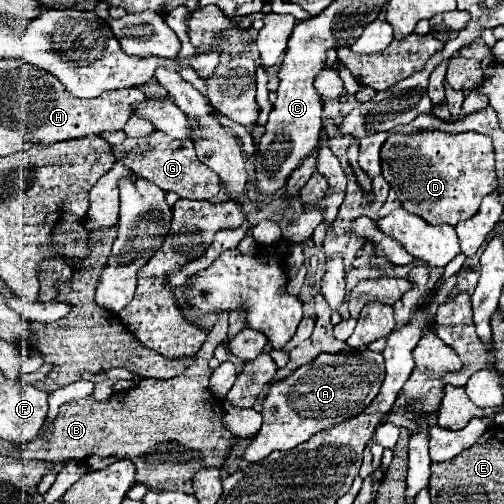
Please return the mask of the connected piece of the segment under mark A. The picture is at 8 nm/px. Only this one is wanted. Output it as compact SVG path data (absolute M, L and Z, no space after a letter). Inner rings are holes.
M367 347L349 353L321 353L313 363L299 367L289 377L269 387L261 409L263 427L245 449L243 459L261 461L271 451L293 449L309 441L315 433L359 415L379 393L383 377L383 355Z

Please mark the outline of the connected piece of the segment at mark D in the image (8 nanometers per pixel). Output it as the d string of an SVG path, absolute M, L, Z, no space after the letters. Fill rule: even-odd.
M391 133L380 156L382 175L391 189L395 189L401 205L431 225L457 225L459 221L473 217L481 199L495 189L493 143L483 133Z

